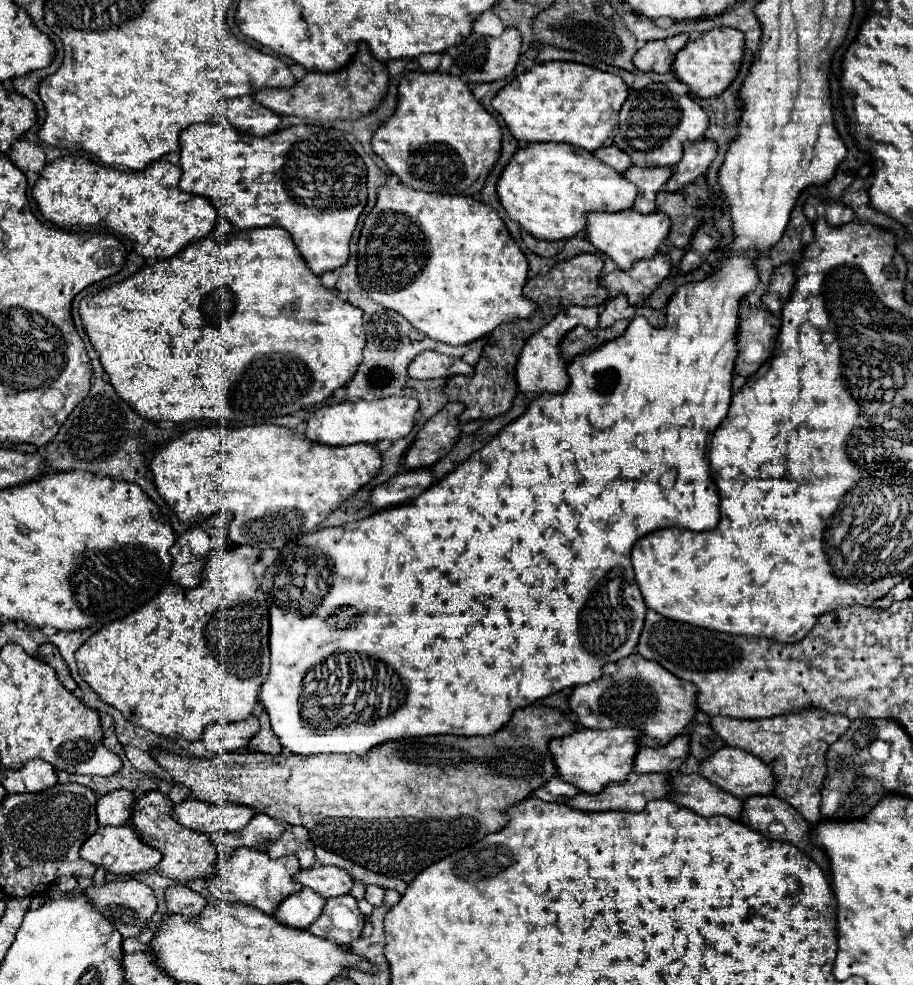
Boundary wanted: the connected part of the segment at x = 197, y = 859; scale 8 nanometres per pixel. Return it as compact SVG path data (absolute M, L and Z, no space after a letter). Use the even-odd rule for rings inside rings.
M153 790L153 792L147 792L141 800L135 802L133 816L131 816L131 824L133 824L135 832L141 836L141 840L145 844L149 844L151 848L157 848L163 854L163 860L157 864L157 872L161 876L171 878L175 882L181 882L185 886L193 880L211 878L213 872L215 872L217 850L211 844L209 836L177 824L171 818L171 812L173 812L173 802L169 800L169 796Z

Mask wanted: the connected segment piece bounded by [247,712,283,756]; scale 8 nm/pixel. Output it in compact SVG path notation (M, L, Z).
M263 712L259 716L259 722L261 722L261 730L251 738L247 750L253 750L253 752L261 752L261 754L281 754L281 744L277 740L277 736L273 734L273 730L269 728L269 716Z

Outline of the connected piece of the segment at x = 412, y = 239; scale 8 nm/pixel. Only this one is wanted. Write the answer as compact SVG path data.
M397 184L395 188L381 186L379 192L377 192L377 204L371 210L371 214L365 218L365 224L363 224L363 230L361 230L361 238L359 238L359 284L365 290L365 294L369 298L373 298L375 302L383 304L385 308L395 310L401 316L405 316L415 328L419 328L429 338L433 338L437 342L451 344L451 346L471 344L471 342L475 342L475 340L479 340L483 336L491 334L499 324L513 322L513 320L519 320L519 318L529 318L535 312L537 304L523 296L523 286L527 282L527 272L529 272L527 258L521 252L521 248L515 244L515 240L509 236L509 230L507 230L505 222L499 218L499 214L495 212L495 208L491 208L485 202L477 202L471 196L429 194L429 192L413 190L413 188L405 186L405 184Z

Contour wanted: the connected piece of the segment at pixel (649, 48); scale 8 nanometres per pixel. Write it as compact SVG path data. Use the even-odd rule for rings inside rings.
M679 34L673 38L665 38L665 40L653 40L647 42L633 58L635 66L643 72L669 72L673 68L673 60L675 54L689 42L687 34Z

